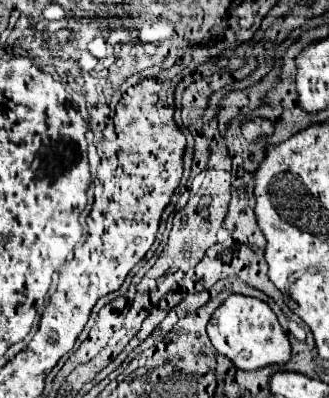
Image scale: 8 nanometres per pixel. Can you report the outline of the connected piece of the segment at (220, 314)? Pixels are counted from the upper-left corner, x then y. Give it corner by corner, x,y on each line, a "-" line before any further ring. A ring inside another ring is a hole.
232,293
210,317
208,337
214,349
228,357
238,369
260,369
270,363
286,363
290,359
290,341
282,331
272,309
256,297

